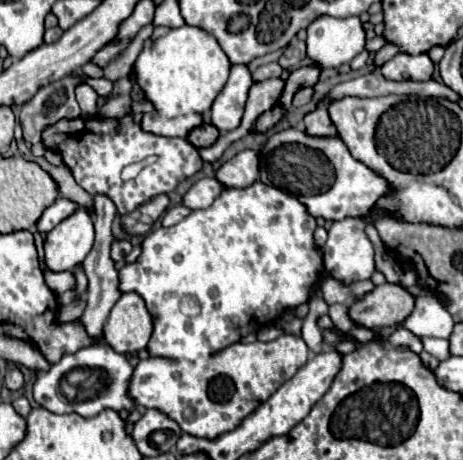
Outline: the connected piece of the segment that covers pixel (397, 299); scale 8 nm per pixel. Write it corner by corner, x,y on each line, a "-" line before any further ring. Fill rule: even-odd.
381,284
349,306
349,318
363,328
399,326
413,312
415,298
397,284

